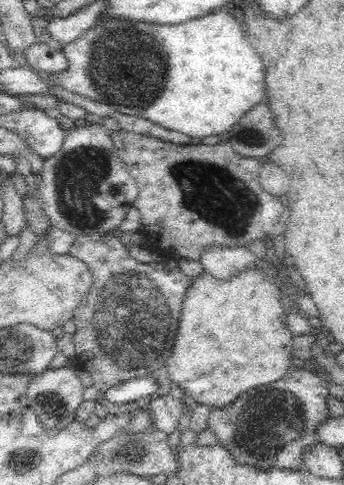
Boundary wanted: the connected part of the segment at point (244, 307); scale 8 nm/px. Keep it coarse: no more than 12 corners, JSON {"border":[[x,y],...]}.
{"border":[[257,267],[185,294],[172,385],[222,409],[292,365],[285,289]]}

